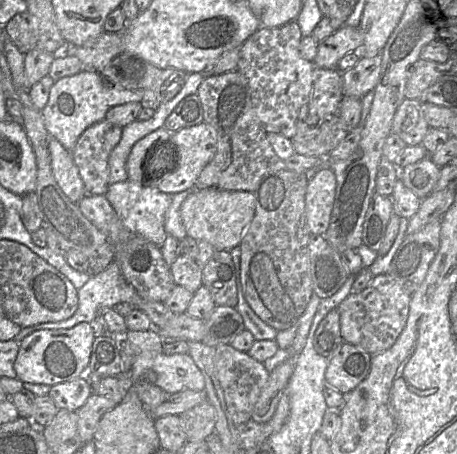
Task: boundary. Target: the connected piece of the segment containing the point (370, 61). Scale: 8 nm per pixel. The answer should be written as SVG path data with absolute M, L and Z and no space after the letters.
M381 54L361 57L356 65L342 72L343 95L362 98L374 90L381 72Z

